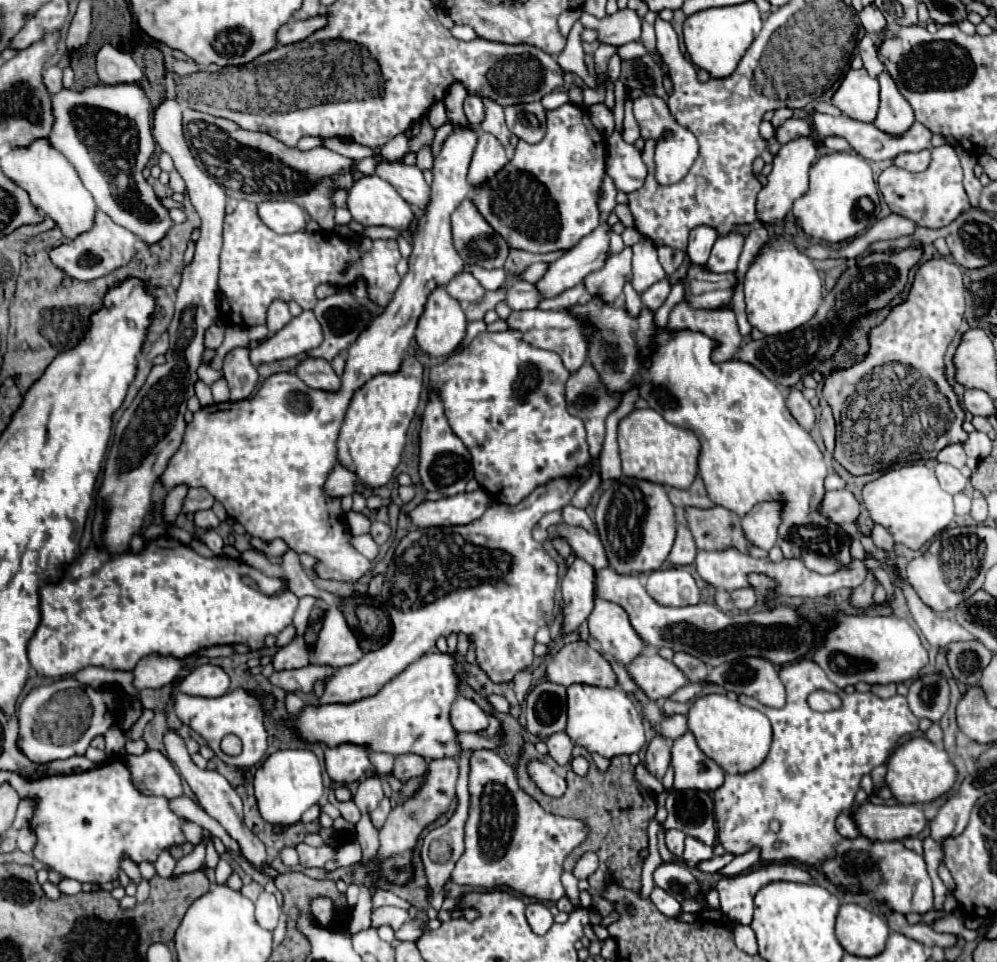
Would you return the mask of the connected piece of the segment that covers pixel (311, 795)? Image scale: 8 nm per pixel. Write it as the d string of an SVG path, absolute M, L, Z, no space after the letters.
M284 749L272 753L254 775L254 793L260 815L268 823L292 825L298 823L302 813L316 805L324 793L322 767L310 749Z

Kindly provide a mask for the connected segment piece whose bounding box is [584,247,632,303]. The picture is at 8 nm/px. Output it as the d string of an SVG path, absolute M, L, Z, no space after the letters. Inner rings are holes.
M626 247L622 253L610 253L606 265L600 271L590 273L584 279L584 287L590 297L598 297L604 303L614 303L622 295L622 287L632 279L632 249Z

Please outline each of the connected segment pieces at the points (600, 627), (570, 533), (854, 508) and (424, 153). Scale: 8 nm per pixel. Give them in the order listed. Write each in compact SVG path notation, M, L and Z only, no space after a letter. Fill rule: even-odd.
M600 597L594 599L594 609L588 617L588 631L602 645L606 655L612 655L624 665L646 647L646 643L634 635L626 611L622 611L622 607L616 603L604 601Z
M560 523L560 525L554 525L548 529L548 537L550 539L556 539L556 537L566 539L570 543L574 555L584 559L586 563L590 563L594 569L604 569L608 565L606 553L604 553L604 547L602 547L598 535L588 533L582 527L572 527L572 525Z
M842 489L842 491L828 491L824 501L822 501L822 513L842 525L842 527L852 527L856 525L858 517L860 517L862 505L858 503L858 499L854 497L852 491Z
M424 147L418 151L418 161L416 161L416 167L420 171L426 171L432 167L432 153L430 153L430 147Z

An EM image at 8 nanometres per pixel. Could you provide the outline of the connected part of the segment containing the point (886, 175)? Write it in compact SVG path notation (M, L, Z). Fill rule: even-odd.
M950 145L934 147L928 169L924 169L920 173L908 173L908 171L904 173L900 167L890 165L888 169L884 169L880 173L878 189L892 213L908 217L918 227L928 227L928 229L946 227L972 207L970 199L964 191L964 185L962 185L960 161Z

